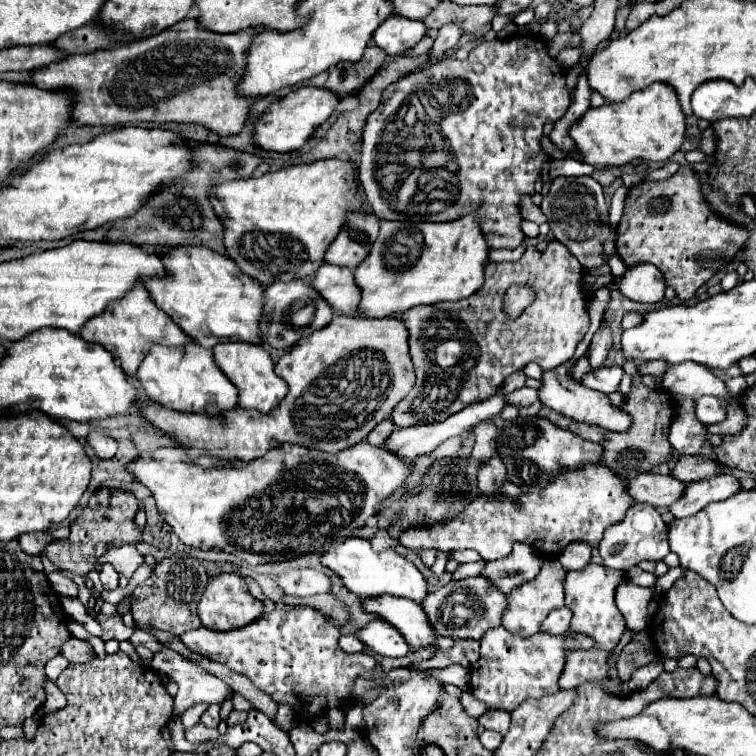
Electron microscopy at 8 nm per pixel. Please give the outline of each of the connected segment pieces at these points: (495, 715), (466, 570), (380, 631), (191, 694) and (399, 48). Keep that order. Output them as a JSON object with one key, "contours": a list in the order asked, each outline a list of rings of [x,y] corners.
{"contours":[[[[488,711],[488,713],[484,713],[484,715],[478,719],[478,723],[480,723],[484,729],[492,729],[492,731],[498,731],[498,733],[502,733],[502,735],[508,733],[510,721],[512,721],[512,717],[510,717],[508,711]]],[[[478,559],[474,563],[464,563],[454,571],[454,579],[464,579],[464,577],[470,577],[470,575],[478,575],[484,567],[486,567],[484,559]]],[[[376,619],[372,623],[368,623],[358,637],[364,641],[364,645],[368,649],[372,649],[376,655],[384,655],[384,657],[402,657],[412,653],[412,647],[406,643],[404,635],[400,635],[400,631],[396,631],[396,627],[384,623],[384,619]]],[[[162,645],[160,651],[154,653],[154,671],[172,677],[178,683],[178,693],[174,697],[174,715],[182,715],[186,709],[198,703],[220,705],[230,691],[226,683],[220,683],[220,679],[204,671],[198,663],[166,645]]],[[[390,15],[374,33],[372,41],[388,55],[400,55],[412,49],[426,35],[426,25],[402,15]]]]}

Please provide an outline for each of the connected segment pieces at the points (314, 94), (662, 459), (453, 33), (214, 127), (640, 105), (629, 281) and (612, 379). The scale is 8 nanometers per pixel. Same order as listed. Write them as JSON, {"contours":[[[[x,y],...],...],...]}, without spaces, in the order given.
{"contours":[[[[306,85],[306,87],[294,89],[286,97],[278,99],[270,109],[266,109],[266,113],[256,121],[254,143],[266,151],[278,151],[278,153],[298,151],[314,139],[316,129],[330,119],[330,115],[338,107],[338,101],[340,97],[324,87]]],[[[632,377],[632,391],[628,393],[622,409],[630,411],[630,415],[632,415],[632,427],[628,431],[624,431],[624,433],[606,431],[606,429],[590,425],[590,423],[578,423],[574,419],[568,419],[566,415],[554,413],[548,407],[544,407],[540,411],[540,415],[546,417],[546,419],[550,419],[552,423],[556,423],[558,427],[576,431],[584,439],[600,443],[604,447],[604,459],[602,459],[602,463],[606,467],[610,467],[612,471],[616,471],[616,475],[622,475],[622,479],[634,479],[636,475],[640,475],[644,471],[650,471],[652,467],[670,461],[670,457],[672,457],[672,445],[668,441],[666,429],[674,421],[674,399],[672,399],[672,395],[668,391],[664,391],[664,389],[658,389],[658,391],[648,389],[648,387],[644,387],[644,383],[642,383],[640,377]]],[[[446,23],[446,25],[442,25],[440,31],[438,31],[438,37],[436,37],[436,41],[434,41],[434,47],[432,47],[432,51],[430,51],[432,61],[434,61],[434,59],[442,59],[444,55],[440,55],[440,53],[446,53],[448,49],[452,49],[452,47],[458,43],[460,35],[462,35],[462,29],[460,29],[456,23]]],[[[182,19],[176,25],[160,31],[158,35],[136,39],[132,43],[122,43],[114,49],[94,51],[88,55],[70,55],[60,63],[52,63],[36,71],[32,83],[40,89],[74,89],[78,93],[72,119],[82,125],[118,125],[134,121],[152,123],[198,123],[208,127],[218,135],[240,133],[250,117],[250,107],[254,97],[244,97],[238,93],[246,69],[248,49],[252,39],[262,33],[264,27],[248,27],[236,33],[214,33],[202,29],[196,19]]],[[[652,83],[620,103],[606,103],[588,109],[570,127],[570,137],[580,149],[584,161],[598,169],[608,165],[626,165],[634,159],[658,163],[668,161],[682,147],[686,137],[686,117],[676,91],[668,83]]],[[[640,263],[638,267],[628,267],[626,273],[614,279],[614,285],[632,301],[640,303],[656,303],[664,299],[666,281],[662,271],[656,271],[650,263]]],[[[602,367],[600,371],[590,371],[582,379],[582,385],[596,389],[596,391],[602,391],[602,393],[616,393],[622,377],[624,377],[622,367]]]]}

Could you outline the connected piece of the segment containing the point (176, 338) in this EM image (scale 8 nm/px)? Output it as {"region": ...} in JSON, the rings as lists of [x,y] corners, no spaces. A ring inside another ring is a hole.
{"region":[[[142,285],[136,287],[136,291],[128,291],[128,295],[124,299],[120,299],[120,303],[112,303],[112,307],[108,307],[108,311],[104,311],[102,315],[92,317],[82,327],[80,337],[84,337],[86,341],[104,345],[118,359],[120,367],[124,367],[124,371],[128,375],[138,373],[138,367],[144,361],[144,357],[148,355],[152,345],[186,347],[190,343],[194,343],[194,339],[190,335],[186,335],[164,311],[160,311],[156,307],[150,293]]]}

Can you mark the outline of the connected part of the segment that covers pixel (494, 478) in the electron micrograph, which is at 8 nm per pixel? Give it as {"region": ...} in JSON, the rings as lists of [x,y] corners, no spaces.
{"region":[[[492,455],[492,459],[484,463],[478,471],[478,489],[486,497],[498,493],[506,481],[508,481],[506,467],[498,455]]]}

